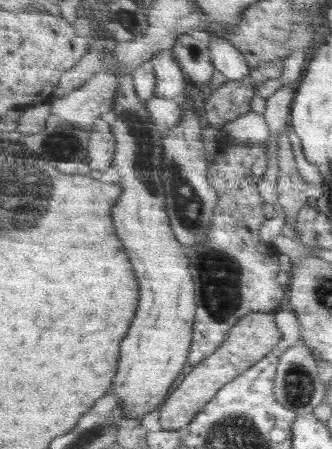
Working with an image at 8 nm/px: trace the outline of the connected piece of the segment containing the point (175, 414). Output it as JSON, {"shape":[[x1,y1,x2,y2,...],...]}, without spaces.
{"shape":[[255,311,244,316,233,328,220,350,188,371,176,385,166,403,160,408,160,423,167,430,187,431,187,427,220,394,222,388,260,363,266,356,273,354,283,339,284,332,281,332,280,325,277,324,274,312]]}

